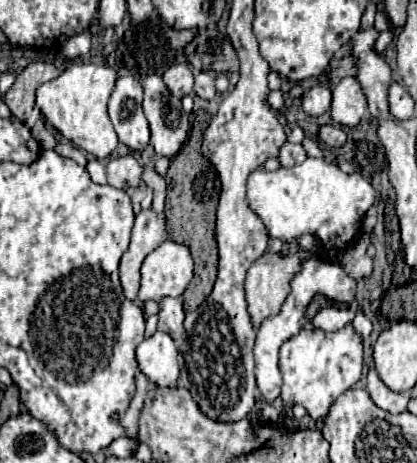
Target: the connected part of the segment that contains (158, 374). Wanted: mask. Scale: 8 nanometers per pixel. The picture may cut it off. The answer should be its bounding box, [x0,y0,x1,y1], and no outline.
[136,331,178,387]

